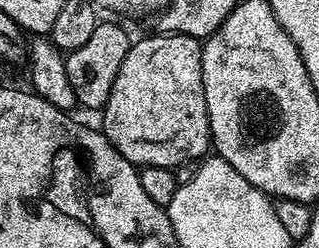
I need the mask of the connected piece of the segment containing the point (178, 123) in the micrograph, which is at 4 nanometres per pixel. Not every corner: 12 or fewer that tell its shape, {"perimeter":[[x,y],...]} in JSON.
{"perimeter":[[200,38],[125,55],[101,131],[132,165],[212,148]]}

